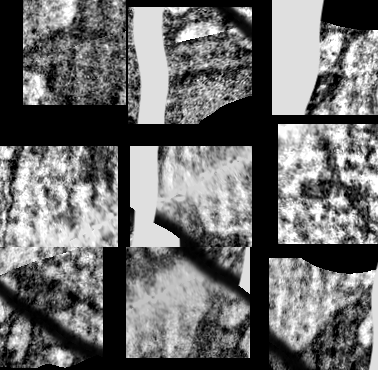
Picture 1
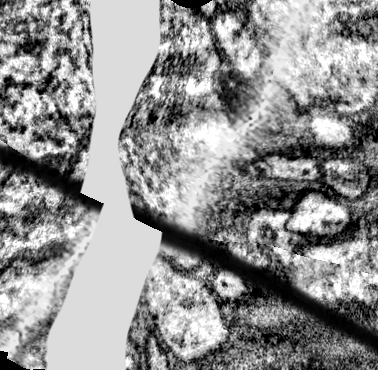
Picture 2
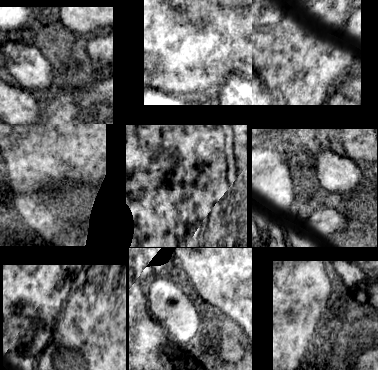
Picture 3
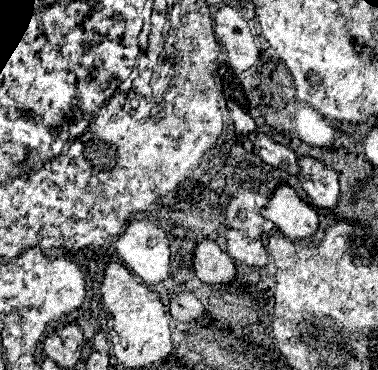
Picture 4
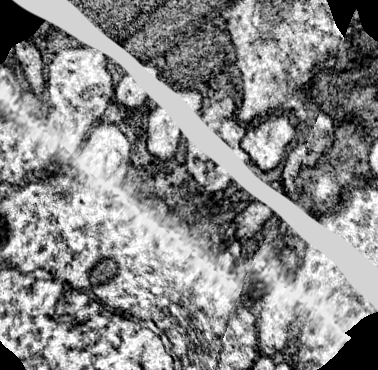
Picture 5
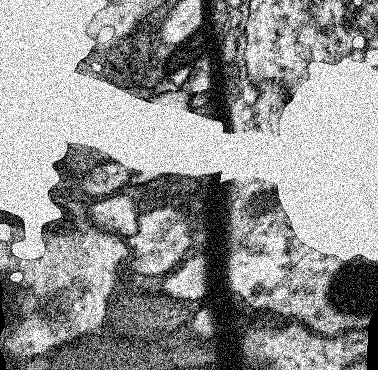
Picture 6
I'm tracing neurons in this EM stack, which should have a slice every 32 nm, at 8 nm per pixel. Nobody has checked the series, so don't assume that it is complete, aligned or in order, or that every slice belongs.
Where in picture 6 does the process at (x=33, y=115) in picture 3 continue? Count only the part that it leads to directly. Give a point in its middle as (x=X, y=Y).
(x=118, y=215)

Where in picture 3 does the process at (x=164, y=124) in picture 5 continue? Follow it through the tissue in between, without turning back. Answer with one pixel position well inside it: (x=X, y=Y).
(x=338, y=175)

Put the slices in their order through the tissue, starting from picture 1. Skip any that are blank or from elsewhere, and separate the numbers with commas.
1, 6, 5, 2, 4, 3

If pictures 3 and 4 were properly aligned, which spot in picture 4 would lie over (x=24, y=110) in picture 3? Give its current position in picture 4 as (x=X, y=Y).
(x=306, y=227)

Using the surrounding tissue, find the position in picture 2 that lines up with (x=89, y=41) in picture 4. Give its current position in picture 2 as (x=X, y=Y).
(x=46, y=88)

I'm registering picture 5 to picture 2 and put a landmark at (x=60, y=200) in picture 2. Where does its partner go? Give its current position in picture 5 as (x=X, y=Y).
(x=65, y=218)

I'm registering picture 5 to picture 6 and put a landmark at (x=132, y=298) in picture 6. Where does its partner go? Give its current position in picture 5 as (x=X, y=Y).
(x=215, y=68)

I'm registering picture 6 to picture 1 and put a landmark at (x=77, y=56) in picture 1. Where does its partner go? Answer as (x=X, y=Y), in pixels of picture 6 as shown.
(x=69, y=366)

